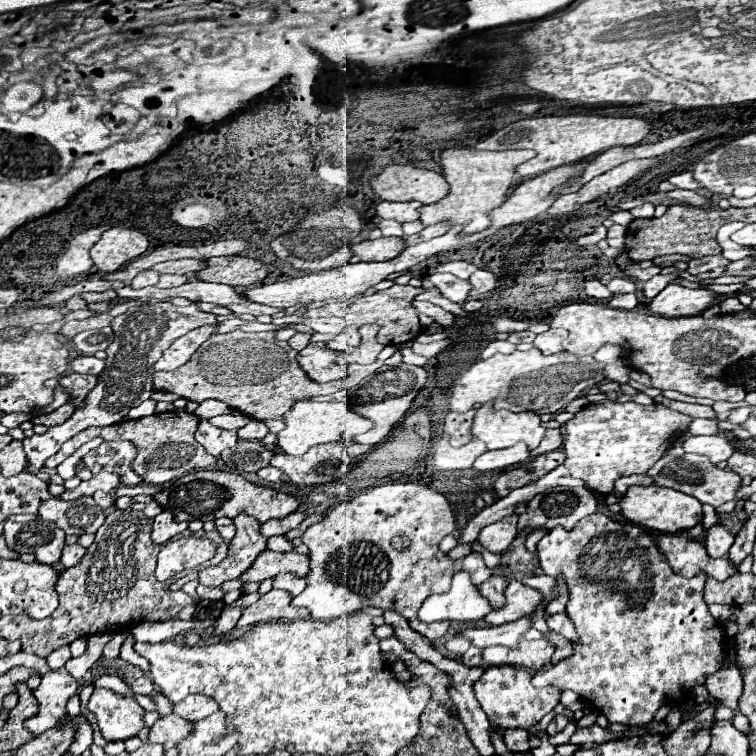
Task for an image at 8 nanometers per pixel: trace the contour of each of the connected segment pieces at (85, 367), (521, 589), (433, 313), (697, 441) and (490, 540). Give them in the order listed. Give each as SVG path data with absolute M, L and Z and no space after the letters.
M80 355L76 359L70 361L70 369L74 373L88 373L88 375L100 375L106 367L106 361L104 359L96 359L96 357L86 357L86 355Z
M510 581L504 591L506 603L500 609L492 609L482 621L486 625L504 625L508 621L516 621L516 617L522 617L522 613L532 613L542 603L542 593L536 589L530 589L522 585L520 581Z
M412 301L412 307L418 311L418 313L424 313L428 317L432 317L438 325L442 327L450 327L454 323L454 315L444 311L442 307L438 305L432 305L432 303L426 303L426 301Z
M708 435L708 437L688 437L682 443L684 451L688 453L700 453L706 455L708 459L712 459L712 463L720 463L730 459L730 455L734 453L732 443L724 437L724 435Z
M510 515L502 521L496 521L484 527L478 535L478 543L492 553L504 553L516 537L516 531L514 531L516 521L518 521L518 515Z

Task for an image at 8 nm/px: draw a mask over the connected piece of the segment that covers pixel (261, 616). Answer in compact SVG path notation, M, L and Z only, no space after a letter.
M272 589L270 593L262 595L254 605L246 607L242 617L238 619L236 627L248 627L262 621L276 621L276 619L302 619L308 617L306 609L298 609L292 603L292 597L286 591Z

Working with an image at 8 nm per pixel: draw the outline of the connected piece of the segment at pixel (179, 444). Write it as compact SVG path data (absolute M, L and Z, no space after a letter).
M172 411L172 413L150 415L150 417L142 417L142 419L134 419L134 421L122 421L122 423L116 423L112 427L88 427L88 429L80 431L76 437L68 439L60 447L60 451L56 455L52 455L44 463L44 467L50 467L50 469L58 467L68 455L72 455L80 445L92 441L94 437L122 439L122 441L134 443L134 447L136 447L136 459L132 461L132 469L142 477L142 483L144 485L154 485L154 487L156 485L164 485L166 481L184 477L184 473L206 469L206 467L210 467L216 461L194 439L196 429L198 429L198 417L196 415L188 415L186 411Z

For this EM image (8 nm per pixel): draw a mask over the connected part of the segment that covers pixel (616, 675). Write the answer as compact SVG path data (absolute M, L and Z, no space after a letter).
M592 513L572 531L564 527L546 531L538 543L538 559L546 575L564 577L570 591L566 615L580 637L568 659L546 669L544 677L542 671L532 677L536 687L544 681L544 685L556 685L562 691L572 689L610 723L644 725L654 719L654 713L662 705L684 703L696 685L704 685L708 673L716 673L724 667L724 629L710 615L702 599L706 573L698 573L690 579L672 573L648 529L634 523L620 523L604 513Z

